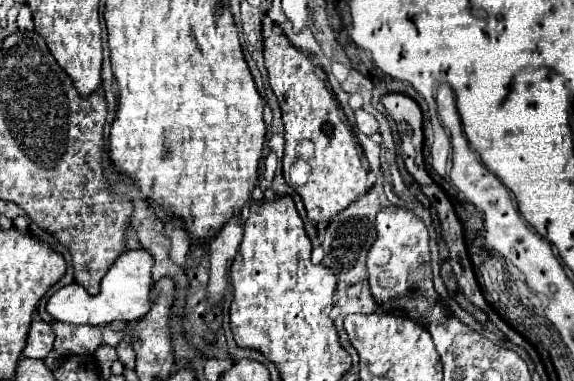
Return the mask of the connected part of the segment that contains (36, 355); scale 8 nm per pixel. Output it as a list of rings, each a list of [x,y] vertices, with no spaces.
[[[32,321],[22,355],[30,359],[44,359],[52,351],[52,345],[54,345],[52,327],[44,321]]]

